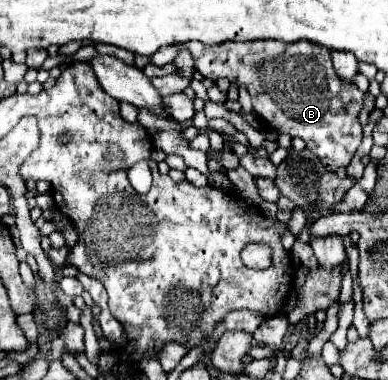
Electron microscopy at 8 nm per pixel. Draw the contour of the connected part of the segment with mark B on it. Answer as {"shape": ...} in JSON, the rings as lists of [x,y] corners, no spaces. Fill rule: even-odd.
{"shape":[[[187,41],[183,45],[163,45],[163,49],[155,51],[149,55],[149,61],[157,67],[163,67],[167,63],[173,63],[179,51],[187,49],[193,55],[195,69],[211,81],[217,79],[227,79],[229,83],[235,83],[237,87],[245,85],[251,101],[253,101],[253,111],[257,117],[277,131],[279,135],[287,133],[291,137],[301,137],[311,153],[315,153],[321,163],[335,171],[337,167],[349,165],[355,149],[361,145],[361,123],[359,123],[359,113],[363,107],[365,93],[357,89],[353,83],[343,83],[333,65],[331,65],[331,51],[323,49],[321,45],[311,45],[311,41],[297,41],[297,43],[283,43],[283,41],[223,41],[223,45],[203,45],[199,41]]]}

